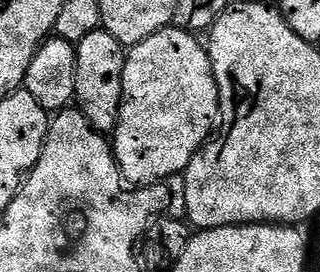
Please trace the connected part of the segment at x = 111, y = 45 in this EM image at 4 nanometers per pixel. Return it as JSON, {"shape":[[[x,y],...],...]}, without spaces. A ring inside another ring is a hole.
{"shape":[[[104,29],[88,33],[88,37],[84,37],[84,41],[76,45],[76,89],[74,90],[76,107],[96,131],[110,133],[118,124],[124,89],[126,52],[127,48],[123,47],[120,41],[116,41],[112,33]]]}

